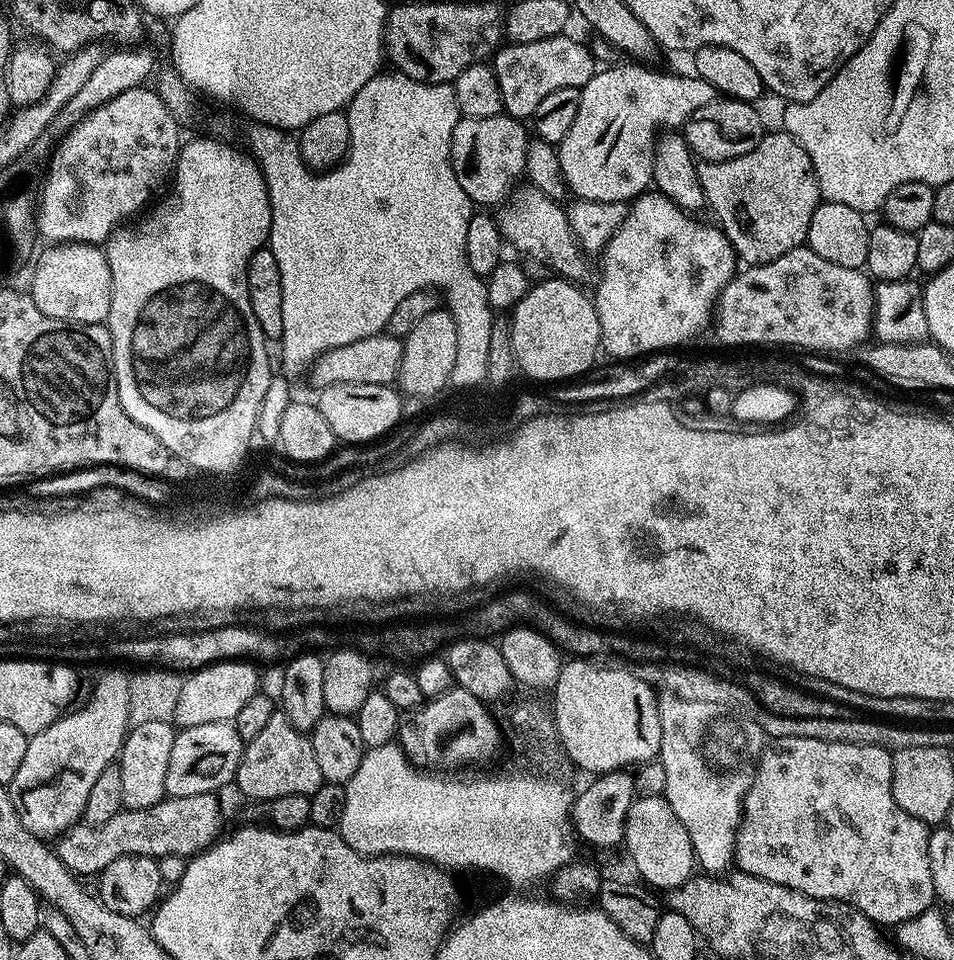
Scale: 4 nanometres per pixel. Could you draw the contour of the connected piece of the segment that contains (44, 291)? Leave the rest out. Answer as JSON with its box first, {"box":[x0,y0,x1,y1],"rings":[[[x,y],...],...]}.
{"box":[30,242,110,324],"rings":[[[56,242],[42,252],[35,257],[36,269],[32,272],[30,295],[34,306],[38,306],[42,314],[67,324],[104,324],[110,314],[110,266],[103,247]]]}

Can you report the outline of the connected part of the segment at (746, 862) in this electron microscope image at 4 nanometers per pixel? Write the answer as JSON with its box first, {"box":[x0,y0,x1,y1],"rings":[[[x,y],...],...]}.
{"box":[734,736,936,926],"rings":[[[777,736],[772,745],[760,756],[756,764],[756,773],[750,776],[750,783],[742,799],[742,815],[736,830],[734,864],[739,871],[762,878],[766,882],[774,882],[778,886],[786,886],[790,890],[798,890],[807,896],[819,900],[837,900],[840,904],[848,904],[857,908],[866,918],[870,918],[877,926],[907,924],[909,920],[917,920],[924,912],[933,907],[936,900],[934,890],[934,874],[930,874],[930,850],[928,849],[929,825],[916,817],[912,817],[898,806],[891,792],[891,762],[893,753],[878,746],[862,746],[861,744],[843,744],[842,742],[822,742],[818,738],[794,738],[793,736]]]}

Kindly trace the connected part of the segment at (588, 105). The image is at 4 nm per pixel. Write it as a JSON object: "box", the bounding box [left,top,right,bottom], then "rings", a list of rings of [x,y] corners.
{"box":[558,62,717,204],"rings":[[[624,62],[628,64],[616,64],[613,68],[601,67],[595,74],[594,78],[590,78],[590,82],[586,82],[586,86],[580,89],[580,101],[578,102],[578,115],[574,117],[574,123],[570,125],[570,130],[566,134],[566,138],[562,138],[562,142],[558,145],[560,153],[560,174],[564,177],[564,183],[569,193],[573,197],[581,200],[593,200],[594,202],[606,202],[607,204],[624,204],[631,202],[641,195],[653,183],[652,181],[652,146],[658,130],[656,124],[664,124],[665,129],[679,129],[691,116],[694,110],[698,110],[702,106],[706,106],[710,101],[717,99],[717,88],[712,86],[710,82],[697,76],[689,74],[689,76],[663,76],[660,72],[651,72],[648,66],[640,62]]]}

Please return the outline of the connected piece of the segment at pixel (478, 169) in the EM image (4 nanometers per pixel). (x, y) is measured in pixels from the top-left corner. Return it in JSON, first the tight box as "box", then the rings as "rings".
{"box":[448,114,530,205],"rings":[[[501,114],[490,118],[461,116],[454,126],[448,156],[452,159],[454,178],[458,178],[473,205],[497,205],[509,191],[508,183],[512,178],[523,173],[530,132],[520,124],[523,123],[517,117]]]}

